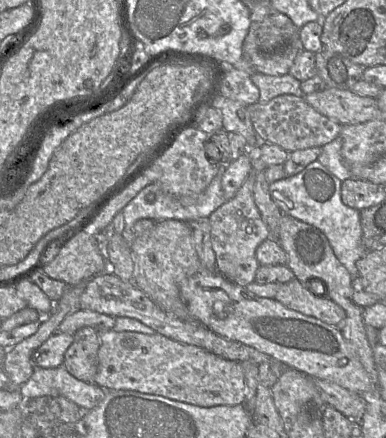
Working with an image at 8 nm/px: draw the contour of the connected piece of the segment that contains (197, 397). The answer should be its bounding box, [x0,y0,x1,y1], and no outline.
[95,330,246,407]

